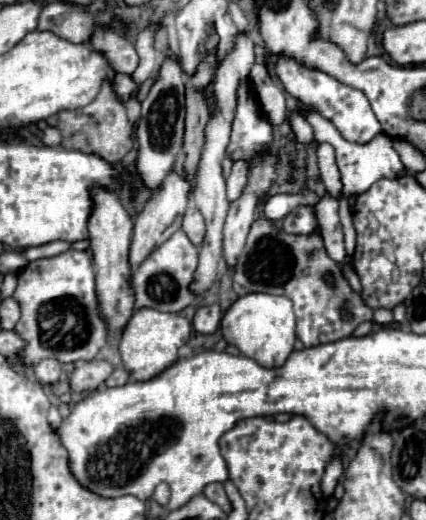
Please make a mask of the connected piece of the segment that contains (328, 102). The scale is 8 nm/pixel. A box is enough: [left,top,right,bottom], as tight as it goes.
[274,55,382,145]

